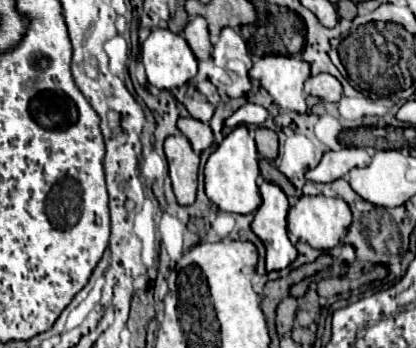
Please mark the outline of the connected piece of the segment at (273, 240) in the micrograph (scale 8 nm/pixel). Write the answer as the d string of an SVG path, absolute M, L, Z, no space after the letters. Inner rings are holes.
M262 182L260 194L262 206L254 214L252 230L266 246L266 270L284 270L298 256L286 228L286 214L290 204L282 188L272 182Z

